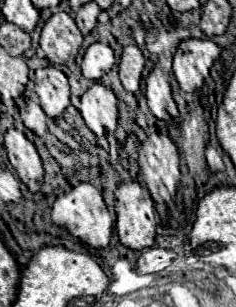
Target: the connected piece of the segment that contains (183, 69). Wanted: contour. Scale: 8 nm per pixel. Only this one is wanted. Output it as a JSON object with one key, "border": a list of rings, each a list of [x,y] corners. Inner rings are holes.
{"border":[[[184,39],[176,53],[172,71],[182,91],[196,91],[204,85],[204,75],[218,59],[220,47],[210,39]]]}

